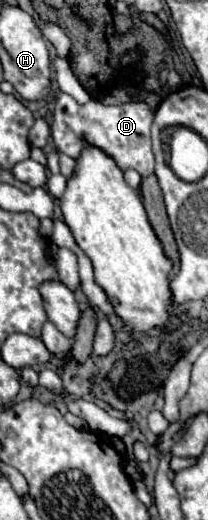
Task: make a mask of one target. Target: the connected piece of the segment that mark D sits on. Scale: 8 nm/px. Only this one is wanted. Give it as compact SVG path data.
M61 93L55 103L53 123L51 123L51 137L57 151L77 159L85 145L101 149L109 155L123 171L135 169L141 177L153 173L153 149L151 149L151 123L155 119L155 111L145 101L127 101L121 105L97 105L97 101L89 101L79 105L71 95Z

